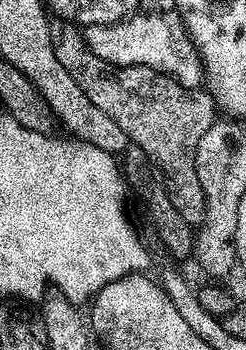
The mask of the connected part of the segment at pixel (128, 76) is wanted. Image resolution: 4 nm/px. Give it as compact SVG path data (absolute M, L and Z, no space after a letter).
M60 17L54 18L49 25L51 41L55 49L55 57L59 57L59 65L75 77L75 85L91 97L94 105L99 105L119 129L129 139L130 144L139 146L146 154L148 162L158 167L159 179L164 184L165 191L170 195L171 204L175 205L176 212L183 217L185 221L192 225L199 225L205 219L205 194L203 185L199 185L199 173L195 165L195 157L199 149L199 141L203 141L203 135L215 121L215 104L213 96L205 89L190 89L179 85L170 75L165 75L161 71L156 71L150 67L116 67L103 57L97 57L85 43L84 34L79 30L78 24L72 21L66 21Z

